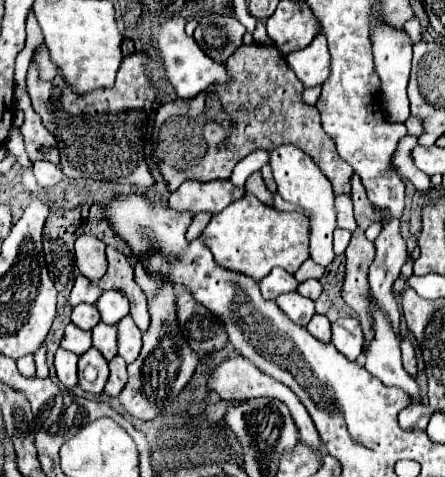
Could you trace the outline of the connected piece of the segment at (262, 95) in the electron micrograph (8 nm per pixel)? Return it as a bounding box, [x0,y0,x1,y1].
[153,44,353,194]

